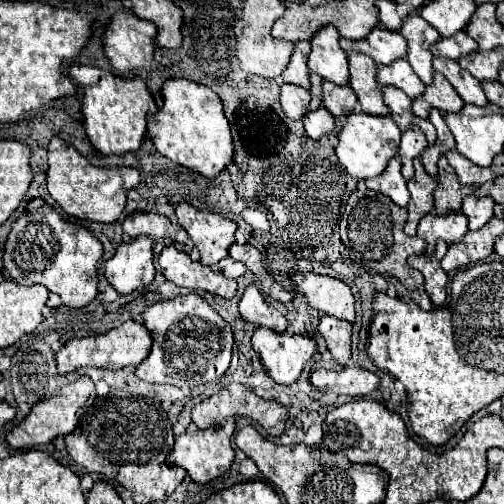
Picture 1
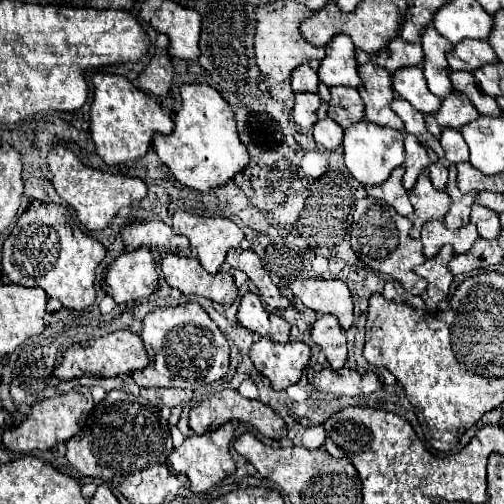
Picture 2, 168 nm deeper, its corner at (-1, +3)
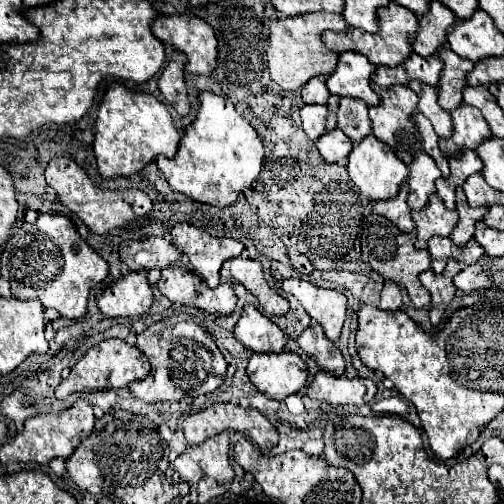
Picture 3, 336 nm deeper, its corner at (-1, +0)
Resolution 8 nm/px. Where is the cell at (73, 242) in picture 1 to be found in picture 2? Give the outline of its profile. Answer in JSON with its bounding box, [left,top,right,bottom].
[3,201,105,311]

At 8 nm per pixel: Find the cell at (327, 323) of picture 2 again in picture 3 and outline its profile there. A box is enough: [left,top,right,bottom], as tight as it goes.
[297,326,345,376]

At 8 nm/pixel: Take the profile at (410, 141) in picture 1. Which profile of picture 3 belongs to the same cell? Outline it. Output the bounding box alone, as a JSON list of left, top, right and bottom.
[407,152,441,210]

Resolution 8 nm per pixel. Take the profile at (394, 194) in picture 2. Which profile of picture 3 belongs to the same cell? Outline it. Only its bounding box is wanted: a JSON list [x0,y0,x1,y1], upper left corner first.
[373,182,415,232]

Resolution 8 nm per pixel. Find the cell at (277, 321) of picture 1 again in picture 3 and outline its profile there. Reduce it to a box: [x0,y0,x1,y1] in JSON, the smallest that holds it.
[233,304,287,352]

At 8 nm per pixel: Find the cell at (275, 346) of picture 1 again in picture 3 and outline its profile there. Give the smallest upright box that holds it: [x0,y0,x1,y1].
[247,354,307,400]

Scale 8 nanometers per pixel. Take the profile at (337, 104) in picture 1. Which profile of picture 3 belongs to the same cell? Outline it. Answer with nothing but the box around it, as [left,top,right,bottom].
[337,98,371,144]

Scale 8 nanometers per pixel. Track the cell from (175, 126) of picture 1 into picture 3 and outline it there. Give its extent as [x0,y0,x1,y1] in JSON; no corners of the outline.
[157,92,263,206]

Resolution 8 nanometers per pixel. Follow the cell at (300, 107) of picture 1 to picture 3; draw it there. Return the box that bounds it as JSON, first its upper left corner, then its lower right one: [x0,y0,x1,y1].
[301,104,327,140]

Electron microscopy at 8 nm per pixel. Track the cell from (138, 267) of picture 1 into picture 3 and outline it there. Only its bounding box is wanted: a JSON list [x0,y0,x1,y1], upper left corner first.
[97,270,153,318]

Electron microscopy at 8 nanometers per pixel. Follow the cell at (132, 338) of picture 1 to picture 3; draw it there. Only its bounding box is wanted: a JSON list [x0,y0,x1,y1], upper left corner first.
[55,338,149,398]

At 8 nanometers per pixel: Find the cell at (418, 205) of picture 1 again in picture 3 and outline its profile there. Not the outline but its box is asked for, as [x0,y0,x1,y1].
[411,194,459,248]

